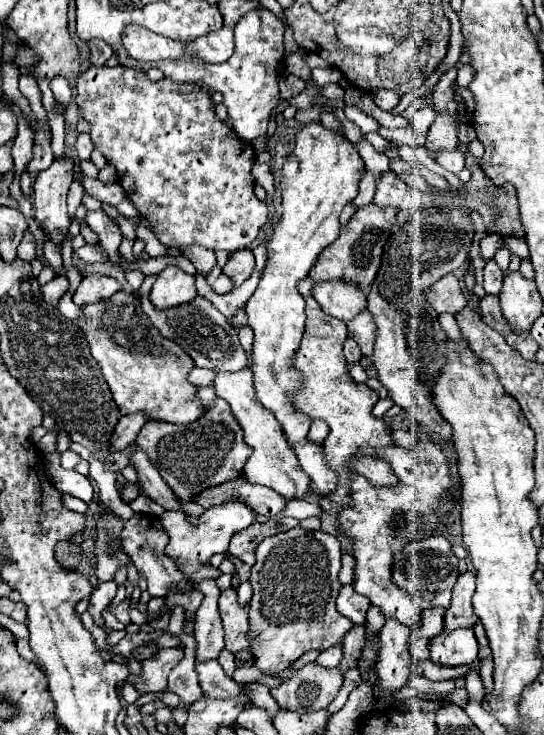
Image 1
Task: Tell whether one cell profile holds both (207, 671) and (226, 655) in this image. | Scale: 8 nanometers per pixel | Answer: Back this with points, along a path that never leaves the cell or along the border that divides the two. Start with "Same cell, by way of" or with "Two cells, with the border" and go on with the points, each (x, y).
Two cells, with the border (217, 659), (217, 661), (220, 663), (220, 666), (222, 666), (222, 668), (224, 669), (224, 672), (229, 677), (232, 677)

